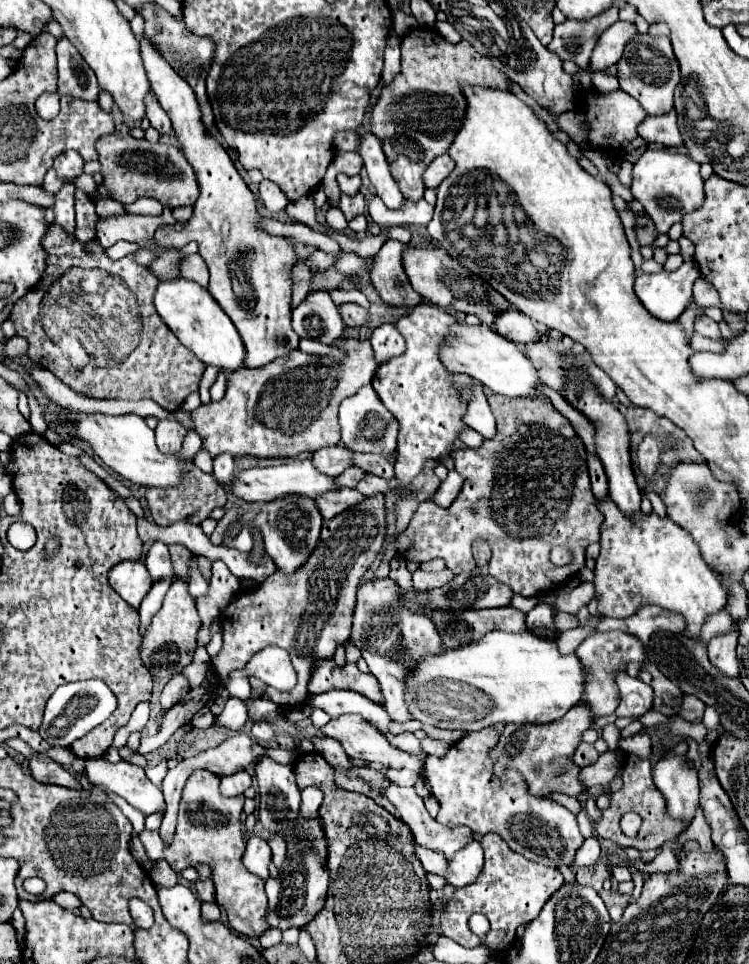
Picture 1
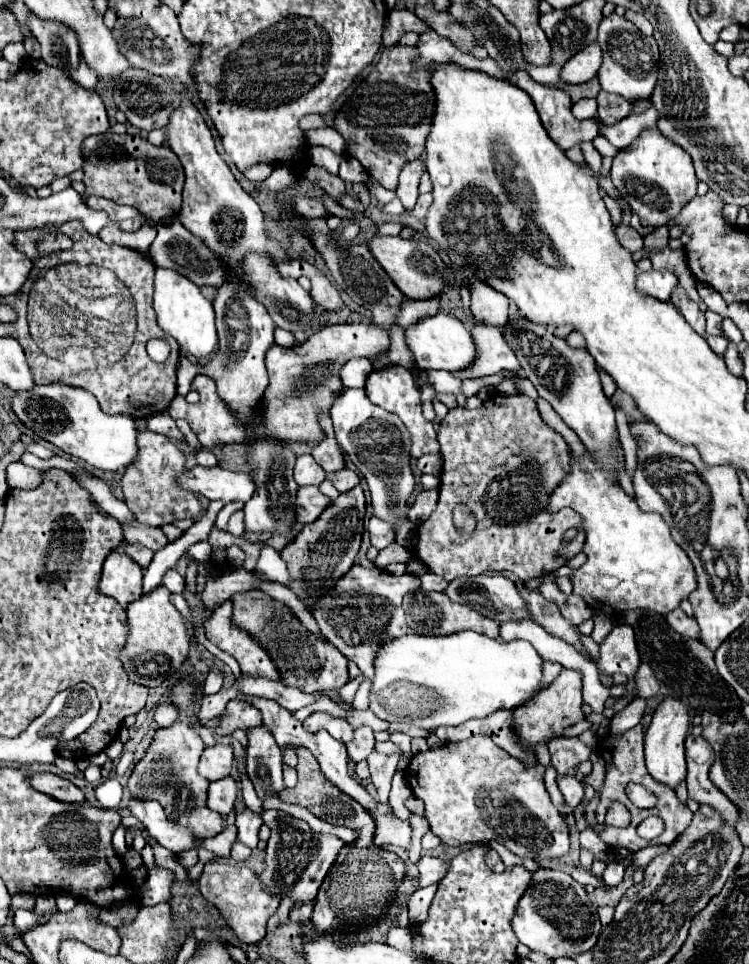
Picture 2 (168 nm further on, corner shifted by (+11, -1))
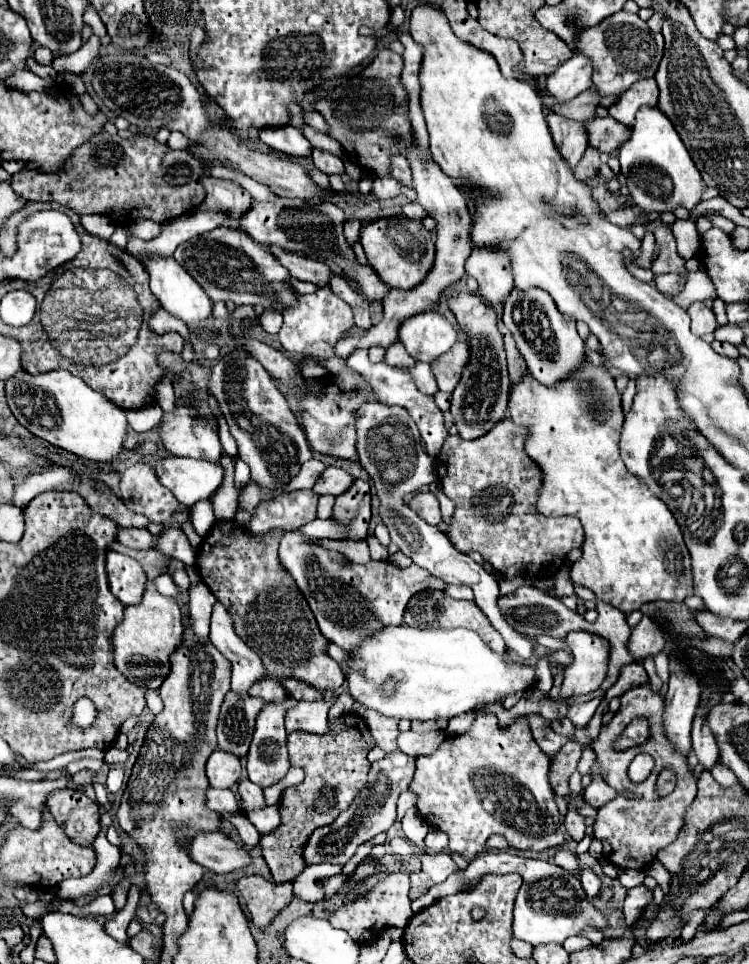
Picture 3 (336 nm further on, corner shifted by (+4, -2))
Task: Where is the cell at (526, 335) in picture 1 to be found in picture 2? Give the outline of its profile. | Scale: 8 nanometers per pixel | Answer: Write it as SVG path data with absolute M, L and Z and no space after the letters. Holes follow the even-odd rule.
M471 280L471 310L479 324L493 326L493 328L505 328L509 320L509 300L487 288L487 284Z

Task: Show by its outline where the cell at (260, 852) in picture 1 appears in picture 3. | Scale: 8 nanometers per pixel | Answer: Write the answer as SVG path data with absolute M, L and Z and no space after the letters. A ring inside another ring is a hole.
M242 779L238 785L238 793L246 805L246 813L258 807L264 807L264 797L262 797L262 787L252 783L250 779Z

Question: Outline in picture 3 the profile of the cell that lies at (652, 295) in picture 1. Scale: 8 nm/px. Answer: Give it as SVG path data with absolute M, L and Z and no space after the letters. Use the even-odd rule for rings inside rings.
M666 273L666 275L656 275L654 283L656 283L658 291L662 291L666 295L676 295L684 287L684 277L680 277L678 273Z

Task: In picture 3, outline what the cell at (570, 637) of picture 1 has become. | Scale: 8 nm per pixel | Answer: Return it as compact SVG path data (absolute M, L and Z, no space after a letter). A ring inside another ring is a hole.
M480 713L466 733L446 737L428 757L416 757L416 773L408 791L418 797L416 809L426 823L442 829L450 839L450 851L462 855L464 859L474 859L480 855L486 839L494 833L506 837L512 849L544 851L564 845L560 813L554 801L554 791L548 783L548 769L550 757L534 743L526 719L518 719L508 729L500 729L494 713Z

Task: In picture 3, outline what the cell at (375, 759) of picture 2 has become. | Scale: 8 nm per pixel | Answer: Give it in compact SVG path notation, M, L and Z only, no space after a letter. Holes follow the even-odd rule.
M366 709L364 713L364 719L366 719L366 725L370 727L374 739L378 741L378 745L386 751L386 753L392 753L396 751L396 739L400 735L398 731L398 719L392 719L392 717L382 717L382 713L374 711L374 709Z

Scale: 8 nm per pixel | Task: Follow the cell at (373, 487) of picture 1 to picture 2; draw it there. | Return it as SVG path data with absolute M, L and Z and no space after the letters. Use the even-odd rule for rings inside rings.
M349 468L339 470L339 472L333 472L333 474L329 474L327 478L335 484L335 488L337 488L339 492L349 492L351 488L355 488L355 486L361 482L359 474L353 472L353 470L349 470Z

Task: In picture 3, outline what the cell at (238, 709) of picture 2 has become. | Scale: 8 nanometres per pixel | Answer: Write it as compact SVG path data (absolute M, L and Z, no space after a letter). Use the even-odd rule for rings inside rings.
M228 691L218 719L218 749L242 759L248 753L254 721L264 701L246 693Z

